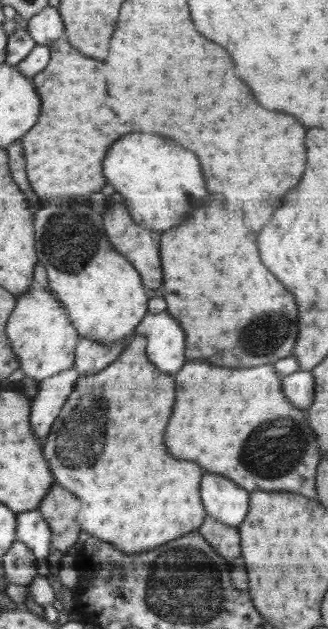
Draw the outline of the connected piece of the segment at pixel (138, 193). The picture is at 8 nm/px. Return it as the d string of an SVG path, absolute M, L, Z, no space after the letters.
M131 133L121 137L109 149L103 173L107 185L112 185L125 197L125 206L133 221L149 230L167 231L181 225L189 211L199 209L209 201L197 155L171 137L153 133Z

